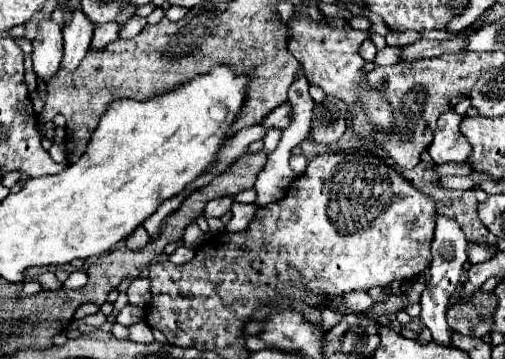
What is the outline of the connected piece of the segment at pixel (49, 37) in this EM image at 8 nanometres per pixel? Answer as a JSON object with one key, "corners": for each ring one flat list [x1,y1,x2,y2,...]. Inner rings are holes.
{"corners":[[45,18,37,26,37,38,33,40,33,70,39,78,51,78,63,58,61,26,53,18]]}

